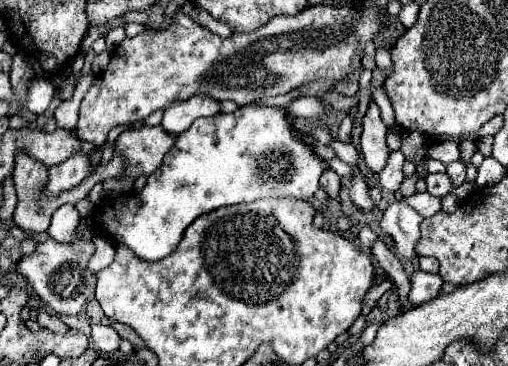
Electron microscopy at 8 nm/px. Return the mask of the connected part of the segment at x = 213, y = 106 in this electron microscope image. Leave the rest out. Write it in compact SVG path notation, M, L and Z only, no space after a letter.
M193 95L189 101L173 103L163 113L163 129L171 135L183 133L199 117L211 117L221 111L221 103L215 99L205 99L205 95Z

